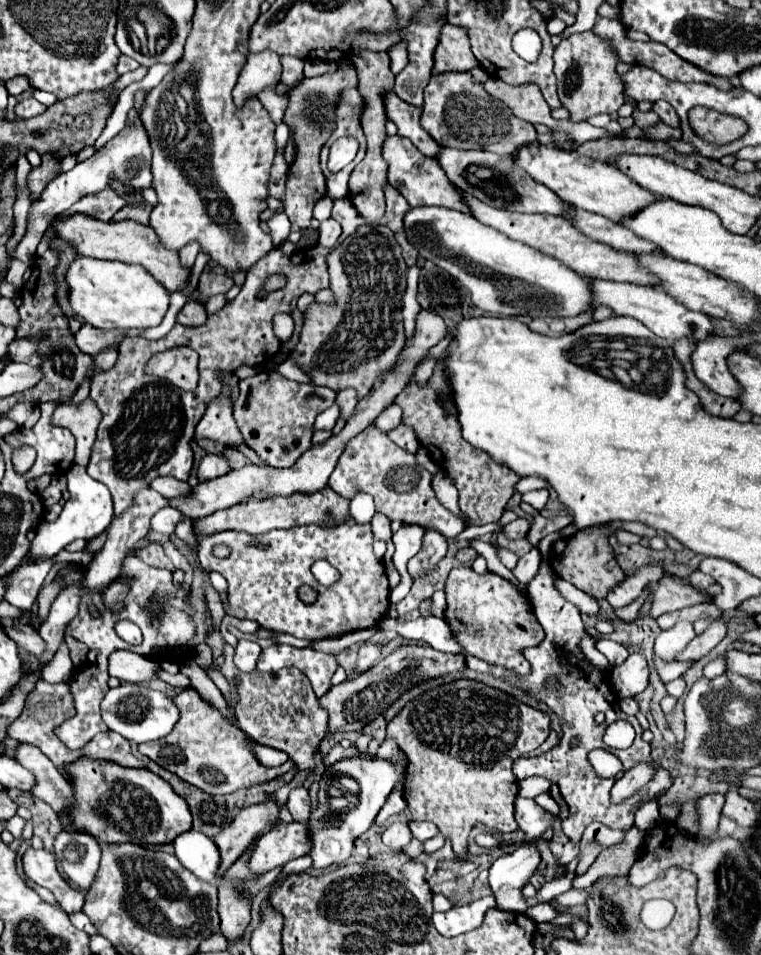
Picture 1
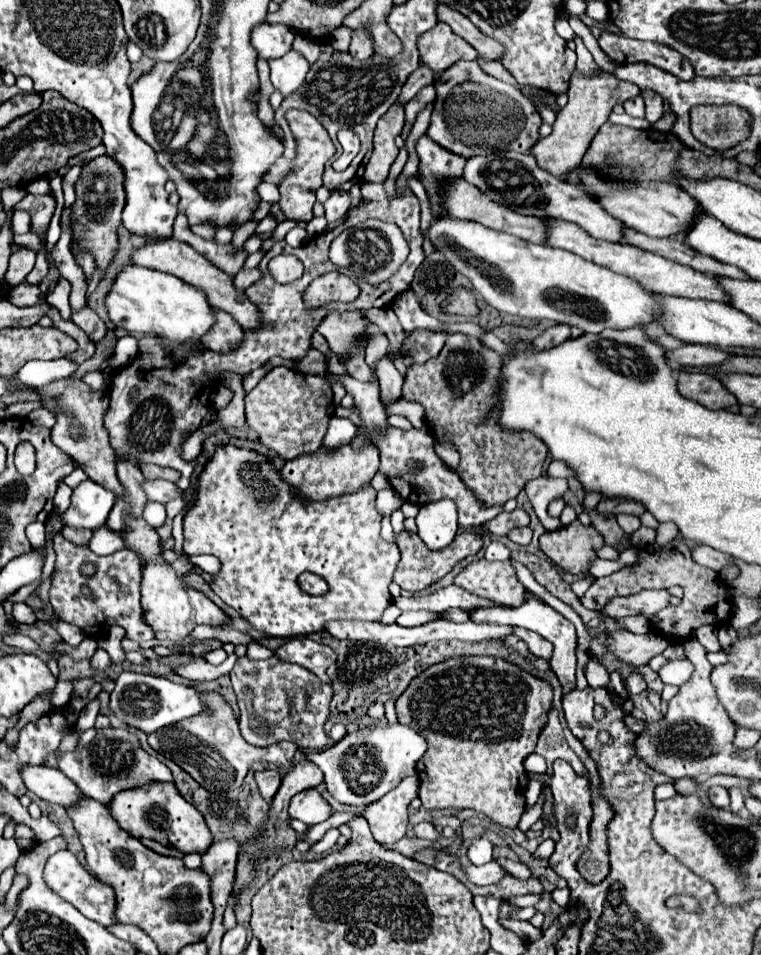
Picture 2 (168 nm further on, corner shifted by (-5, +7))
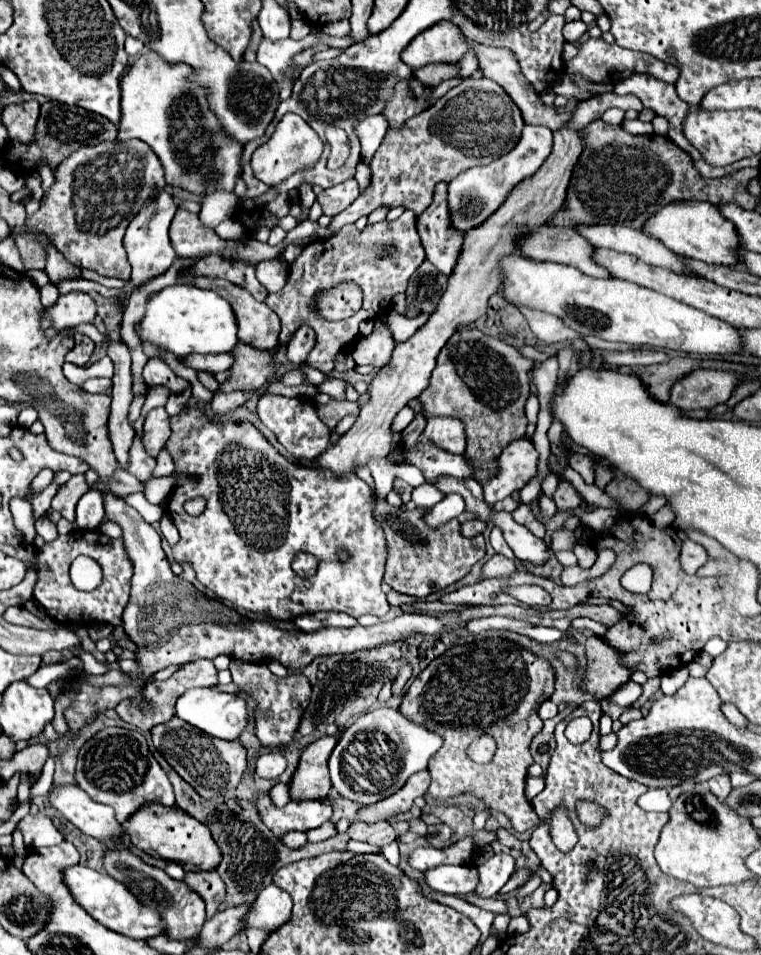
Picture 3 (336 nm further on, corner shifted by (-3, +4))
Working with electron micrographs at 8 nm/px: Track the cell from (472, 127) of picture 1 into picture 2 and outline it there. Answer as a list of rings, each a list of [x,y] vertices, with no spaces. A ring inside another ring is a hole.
[[[477,62],[453,64],[451,68],[439,74],[433,86],[437,92],[437,100],[433,104],[427,136],[435,140],[439,146],[467,158],[499,150],[515,150],[525,154],[539,140],[541,116],[535,104],[527,100],[515,86],[485,74]],[[449,104],[459,104],[463,108],[463,114],[453,116],[449,112]]]

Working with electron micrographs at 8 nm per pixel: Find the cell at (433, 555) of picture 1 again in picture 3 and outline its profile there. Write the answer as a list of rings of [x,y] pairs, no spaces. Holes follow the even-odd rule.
[[[447,495],[443,501],[439,501],[435,507],[431,507],[425,515],[425,521],[429,523],[429,527],[439,527],[449,519],[459,517],[465,511],[465,501],[461,499],[461,495]]]

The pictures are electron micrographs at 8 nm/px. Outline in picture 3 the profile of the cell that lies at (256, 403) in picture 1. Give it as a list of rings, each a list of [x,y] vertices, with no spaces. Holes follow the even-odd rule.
[[[263,395],[257,403],[257,413],[261,421],[277,435],[277,441],[295,457],[295,459],[317,459],[329,447],[329,427],[317,417],[315,407],[309,407],[305,399],[291,399],[283,395]]]

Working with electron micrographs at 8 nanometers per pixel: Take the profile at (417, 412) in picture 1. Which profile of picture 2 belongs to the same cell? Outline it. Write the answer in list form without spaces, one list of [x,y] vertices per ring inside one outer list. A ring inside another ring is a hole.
[[[455,332],[447,336],[447,342],[439,356],[427,360],[425,364],[409,366],[403,384],[403,398],[409,402],[417,402],[425,408],[425,422],[431,436],[441,442],[451,442],[461,454],[457,474],[483,506],[503,506],[507,500],[517,498],[517,494],[525,488],[529,480],[539,478],[543,474],[543,462],[547,458],[547,448],[543,448],[543,444],[539,444],[539,440],[535,440],[533,436],[515,436],[515,432],[499,432],[495,424],[477,424],[487,416],[491,408],[495,384],[499,384],[499,360],[501,356],[485,348],[479,340],[475,342],[473,336]]]

